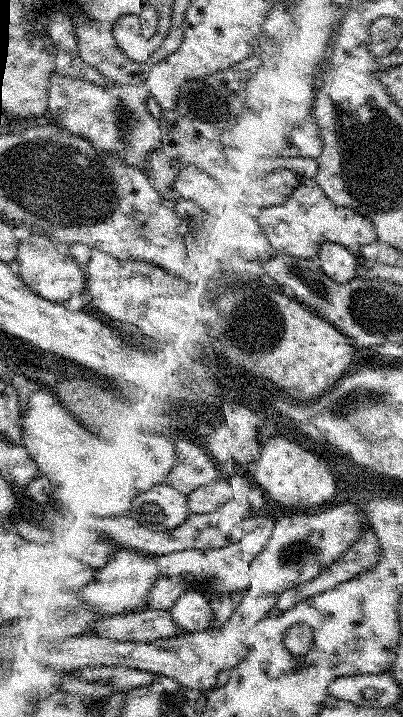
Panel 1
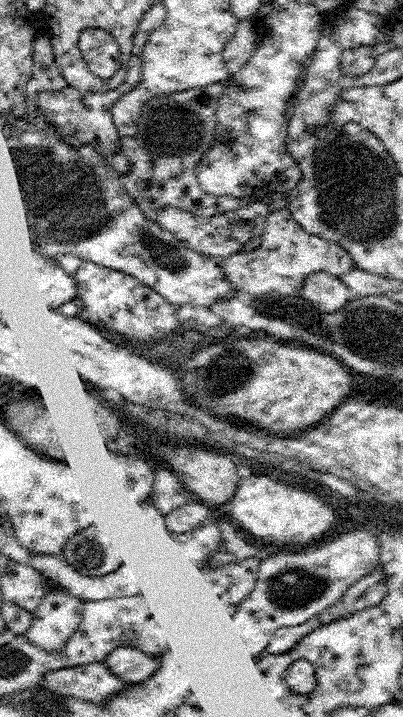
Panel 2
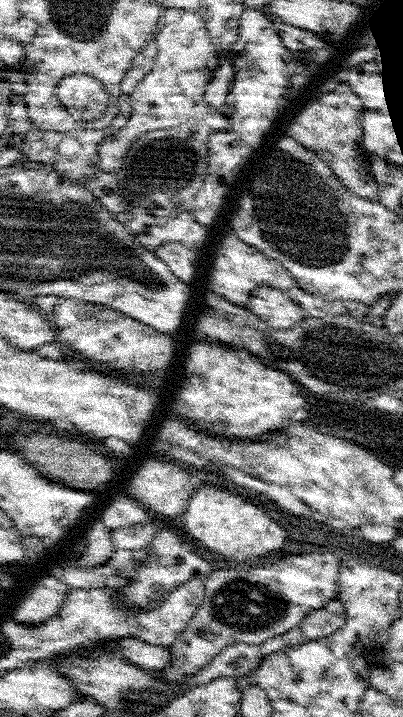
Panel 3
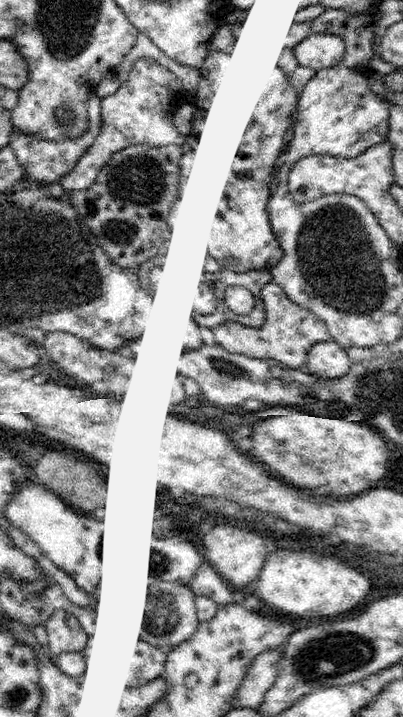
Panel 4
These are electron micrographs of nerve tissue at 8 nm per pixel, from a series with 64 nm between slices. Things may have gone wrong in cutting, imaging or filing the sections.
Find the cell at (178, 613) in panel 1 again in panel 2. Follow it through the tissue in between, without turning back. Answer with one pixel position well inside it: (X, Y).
(127, 665)

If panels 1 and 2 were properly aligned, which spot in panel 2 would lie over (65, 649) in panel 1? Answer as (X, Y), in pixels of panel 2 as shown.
(9, 697)

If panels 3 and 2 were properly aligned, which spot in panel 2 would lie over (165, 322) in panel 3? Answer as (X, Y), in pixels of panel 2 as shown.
(169, 290)

